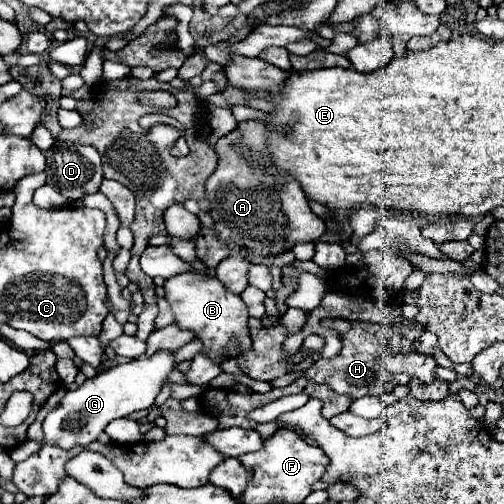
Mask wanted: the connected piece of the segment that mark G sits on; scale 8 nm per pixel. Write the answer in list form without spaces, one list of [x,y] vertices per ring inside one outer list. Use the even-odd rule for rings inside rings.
[[[160,350],[154,356],[140,356],[126,364],[116,364],[110,370],[98,372],[94,378],[88,378],[78,390],[68,390],[60,406],[48,412],[48,416],[42,422],[44,440],[23,442],[18,448],[9,452],[10,457],[17,464],[38,452],[39,447],[44,444],[60,446],[64,450],[74,446],[88,446],[104,432],[104,428],[112,420],[126,418],[138,410],[152,408],[162,384],[166,382],[168,374],[174,368],[176,368],[174,352]]]

